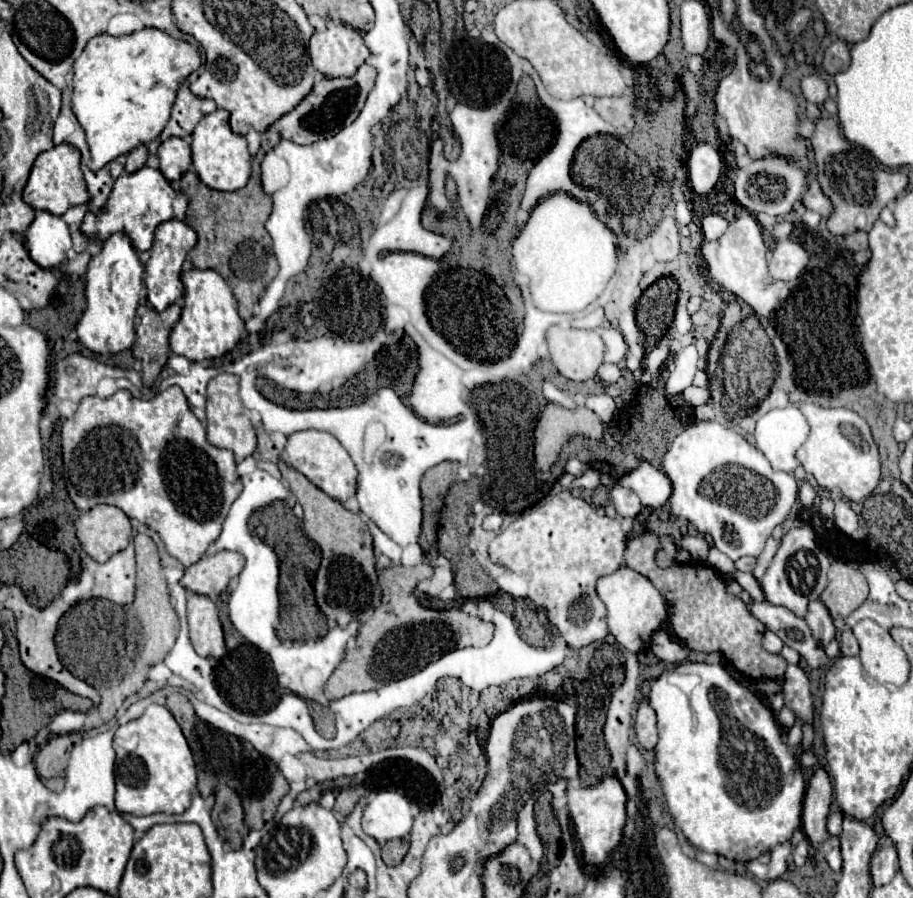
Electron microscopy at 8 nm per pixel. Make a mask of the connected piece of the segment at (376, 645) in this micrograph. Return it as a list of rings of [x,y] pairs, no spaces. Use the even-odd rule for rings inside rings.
[[[430,564],[418,566],[388,566],[378,570],[378,580],[382,582],[382,604],[374,610],[374,614],[362,622],[356,646],[348,652],[348,656],[338,664],[324,686],[324,694],[328,700],[338,700],[352,692],[376,690],[388,682],[400,680],[404,676],[416,674],[426,664],[438,660],[442,654],[464,648],[464,646],[486,646],[492,638],[492,626],[472,616],[472,632],[470,632],[470,616],[458,608],[450,612],[436,612],[418,604],[414,596],[414,588],[420,580],[432,576]]]

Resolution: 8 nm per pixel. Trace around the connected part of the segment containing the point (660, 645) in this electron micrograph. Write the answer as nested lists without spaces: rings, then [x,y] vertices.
[[[660,628],[652,640],[650,640],[650,650],[664,662],[672,662],[672,664],[678,664],[686,658],[686,650],[680,642],[672,640],[666,636],[666,628]]]

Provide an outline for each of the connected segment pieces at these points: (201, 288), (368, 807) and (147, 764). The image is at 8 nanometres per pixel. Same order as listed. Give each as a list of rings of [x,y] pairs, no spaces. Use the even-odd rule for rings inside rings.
[[[198,268],[190,272],[182,272],[180,280],[186,292],[184,292],[182,316],[170,334],[172,352],[186,356],[192,362],[202,362],[206,358],[218,358],[230,352],[238,344],[244,332],[244,320],[238,316],[236,298],[230,286],[226,284],[226,280],[214,270],[198,270]]]
[[[394,790],[369,791],[362,816],[362,830],[380,844],[404,838],[421,808]]]
[[[150,704],[140,718],[120,726],[114,736],[114,750],[116,750],[116,810],[120,814],[122,812],[176,814],[190,806],[190,794],[196,788],[196,766],[194,766],[194,758],[192,758],[186,738],[166,706]]]

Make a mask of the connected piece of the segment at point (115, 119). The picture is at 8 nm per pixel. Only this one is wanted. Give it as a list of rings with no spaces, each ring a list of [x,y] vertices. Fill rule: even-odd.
[[[144,28],[124,36],[98,34],[94,36],[80,58],[74,62],[74,78],[72,78],[72,110],[86,130],[86,140],[90,146],[92,162],[90,170],[100,170],[120,154],[128,154],[134,146],[152,142],[166,126],[170,118],[170,108],[174,104],[178,86],[202,64],[200,50],[194,44],[184,40],[176,40],[158,28]]]

